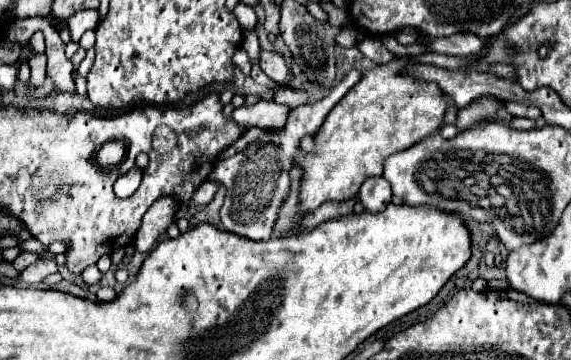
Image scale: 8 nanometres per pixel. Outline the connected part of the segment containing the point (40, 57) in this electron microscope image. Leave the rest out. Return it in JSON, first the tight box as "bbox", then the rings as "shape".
{"bbox":[29,54,46,86],"shape":[[[33,54],[29,60],[30,65],[30,81],[35,86],[43,84],[46,77],[46,54]]]}

